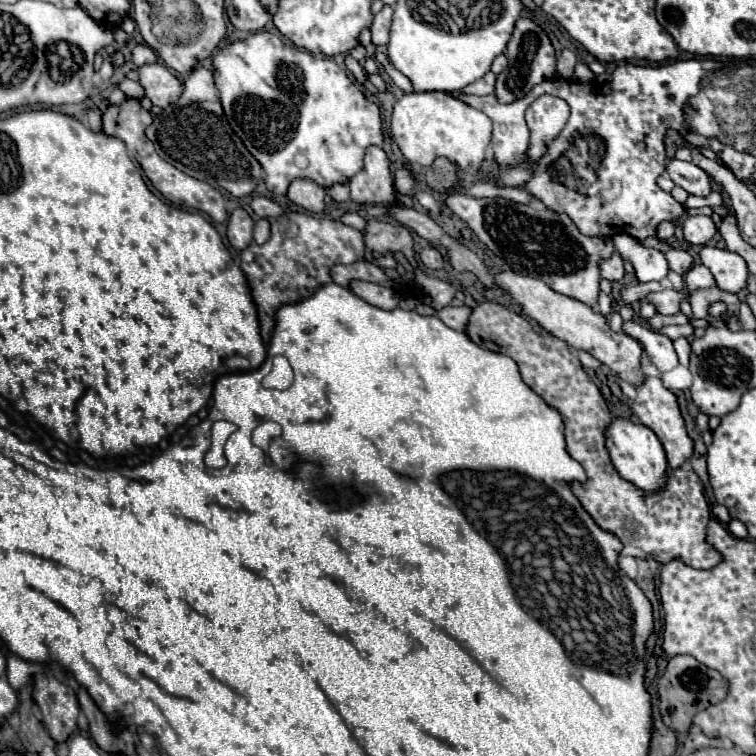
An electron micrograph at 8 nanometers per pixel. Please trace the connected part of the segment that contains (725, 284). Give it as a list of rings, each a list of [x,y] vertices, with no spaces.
[[[703,246],[699,252],[699,258],[715,276],[717,288],[731,294],[737,294],[739,290],[747,288],[749,270],[745,260],[739,254],[727,252],[715,246]]]

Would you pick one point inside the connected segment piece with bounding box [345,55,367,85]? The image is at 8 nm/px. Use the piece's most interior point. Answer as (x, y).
(352, 65)

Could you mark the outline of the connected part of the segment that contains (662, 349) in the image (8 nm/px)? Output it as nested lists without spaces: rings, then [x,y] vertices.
[[[625,322],[623,324],[623,330],[627,334],[631,334],[633,338],[637,338],[645,346],[645,352],[651,356],[653,364],[661,372],[667,372],[667,370],[671,370],[671,368],[675,368],[679,364],[677,362],[675,348],[673,348],[673,342],[665,334],[655,332],[651,328],[641,326],[641,324],[635,324],[635,322]]]

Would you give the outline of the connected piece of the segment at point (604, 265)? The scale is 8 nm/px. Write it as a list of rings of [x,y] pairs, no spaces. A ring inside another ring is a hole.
[[[613,253],[608,260],[601,261],[601,276],[609,282],[619,282],[625,276],[623,259],[618,253]]]

